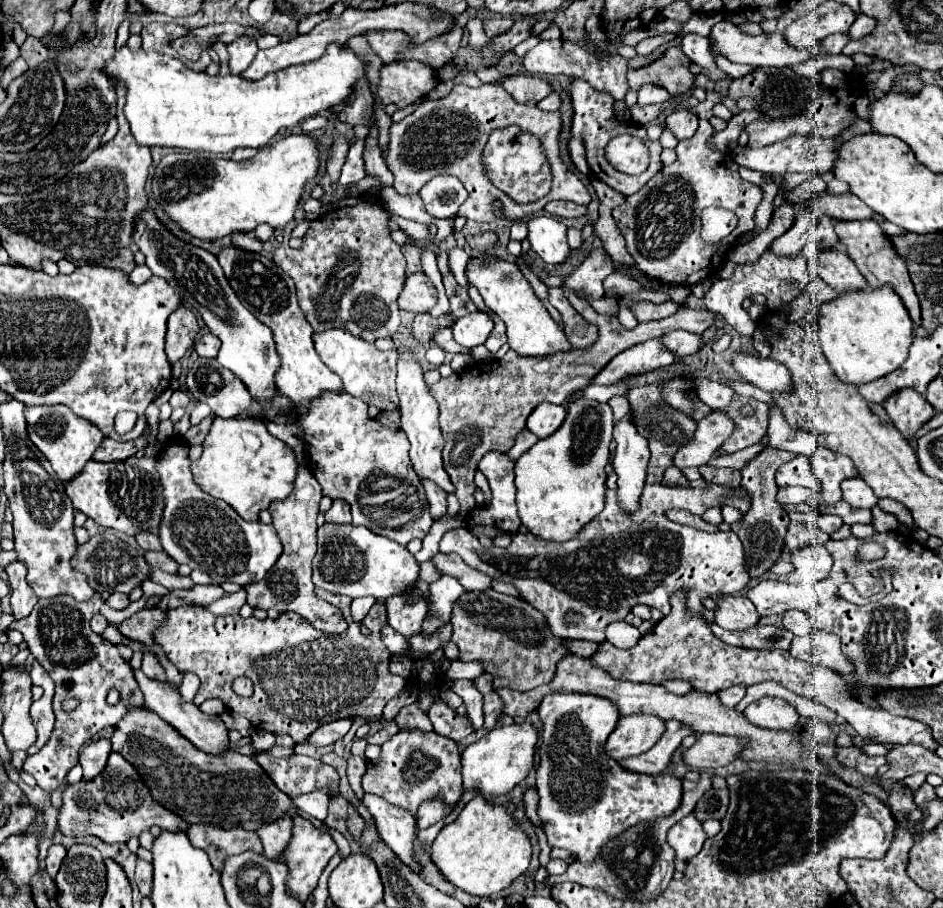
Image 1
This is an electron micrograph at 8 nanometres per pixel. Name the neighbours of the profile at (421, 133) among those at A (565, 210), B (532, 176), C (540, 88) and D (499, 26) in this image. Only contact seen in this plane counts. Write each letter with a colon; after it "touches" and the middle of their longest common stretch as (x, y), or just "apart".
A: touches (565, 200)
B: touches (501, 189)
C: touches (513, 97)
D: apart

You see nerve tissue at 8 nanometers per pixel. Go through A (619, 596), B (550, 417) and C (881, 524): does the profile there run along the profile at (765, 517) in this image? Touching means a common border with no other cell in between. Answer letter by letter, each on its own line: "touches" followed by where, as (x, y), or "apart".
A: touches (743, 553)
B: apart
C: apart

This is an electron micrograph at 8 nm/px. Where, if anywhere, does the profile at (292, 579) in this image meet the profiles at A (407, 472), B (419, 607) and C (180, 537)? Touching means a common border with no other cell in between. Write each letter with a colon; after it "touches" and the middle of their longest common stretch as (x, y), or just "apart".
A: touches (316, 481)
B: apart
C: touches (277, 559)

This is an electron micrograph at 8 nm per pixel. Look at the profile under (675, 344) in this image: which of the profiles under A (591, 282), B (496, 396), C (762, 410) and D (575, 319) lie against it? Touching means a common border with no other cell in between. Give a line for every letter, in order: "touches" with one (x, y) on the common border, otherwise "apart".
A: apart
B: touches (682, 329)
C: apart
D: apart

